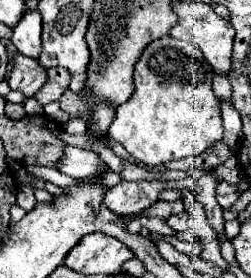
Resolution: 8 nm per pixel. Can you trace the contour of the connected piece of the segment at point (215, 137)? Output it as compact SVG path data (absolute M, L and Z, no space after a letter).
M170 35L156 39L144 49L142 57L136 63L134 67L136 91L130 97L130 101L126 101L116 109L116 119L112 121L108 135L114 141L122 143L124 149L136 161L150 167L204 153L210 145L222 141L222 135L224 135L220 101L212 91L212 79L214 79L214 73L210 73L210 65L206 65L206 59L202 57L202 51L196 45L174 39Z

